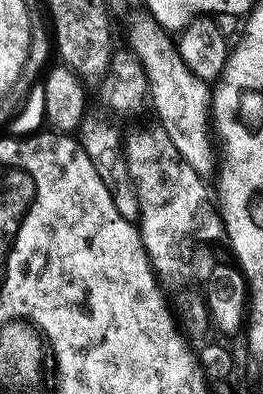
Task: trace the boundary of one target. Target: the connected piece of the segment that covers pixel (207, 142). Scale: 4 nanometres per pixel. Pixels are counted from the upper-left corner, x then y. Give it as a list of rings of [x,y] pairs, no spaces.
[[[151,17],[138,19],[131,25],[128,47],[146,73],[149,83],[148,99],[154,102],[154,111],[162,122],[159,123],[160,130],[169,137],[172,145],[176,145],[176,153],[180,153],[180,157],[184,157],[184,161],[188,161],[188,165],[192,165],[198,175],[209,177],[214,171],[214,151],[216,155],[210,118],[211,88],[188,69],[171,32],[165,31]]]

